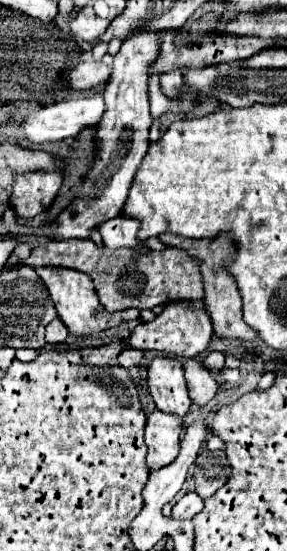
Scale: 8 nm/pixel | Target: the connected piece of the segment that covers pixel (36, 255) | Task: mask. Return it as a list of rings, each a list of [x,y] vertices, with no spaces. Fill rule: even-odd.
[[[53,241],[39,245],[31,251],[27,265],[31,267],[65,267],[91,275],[99,303],[109,311],[123,309],[153,309],[155,305],[167,305],[171,301],[191,301],[203,297],[203,283],[199,263],[191,259],[183,249],[167,247],[165,251],[151,251],[137,255],[135,249],[109,251],[97,247],[93,241]]]

